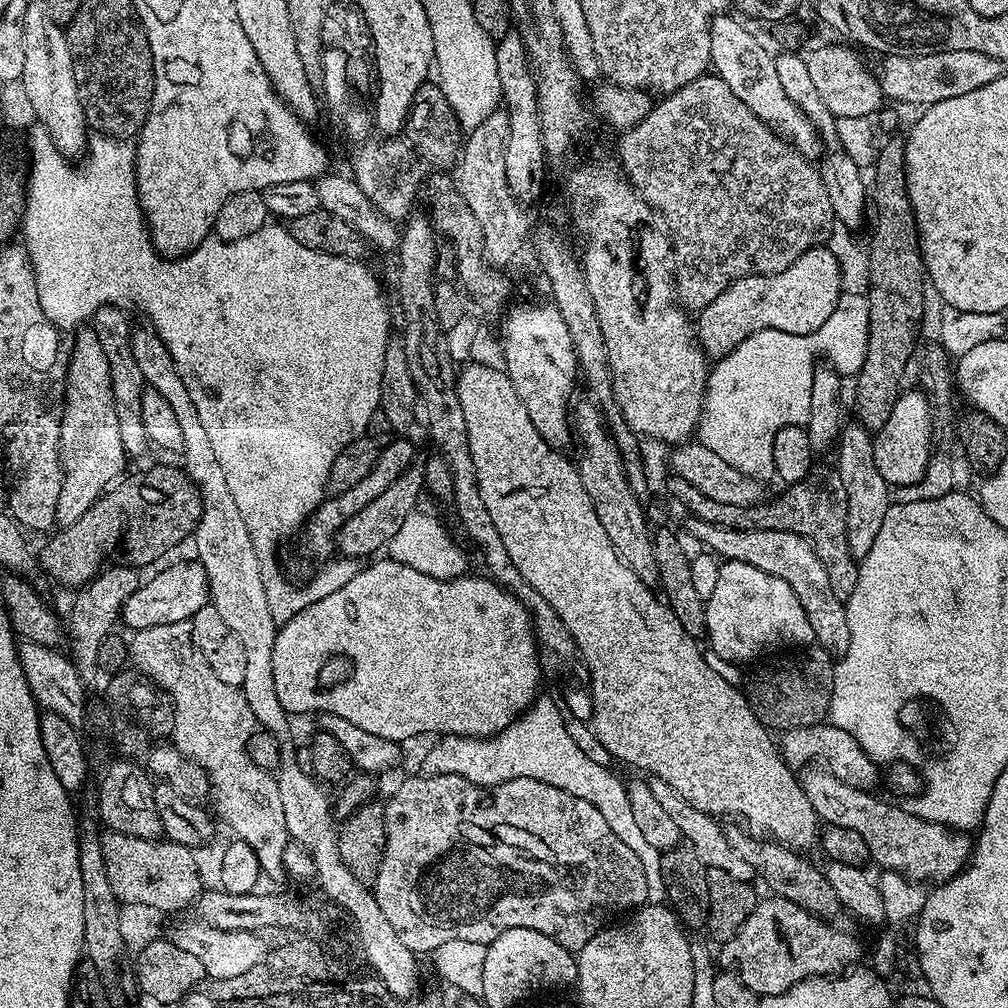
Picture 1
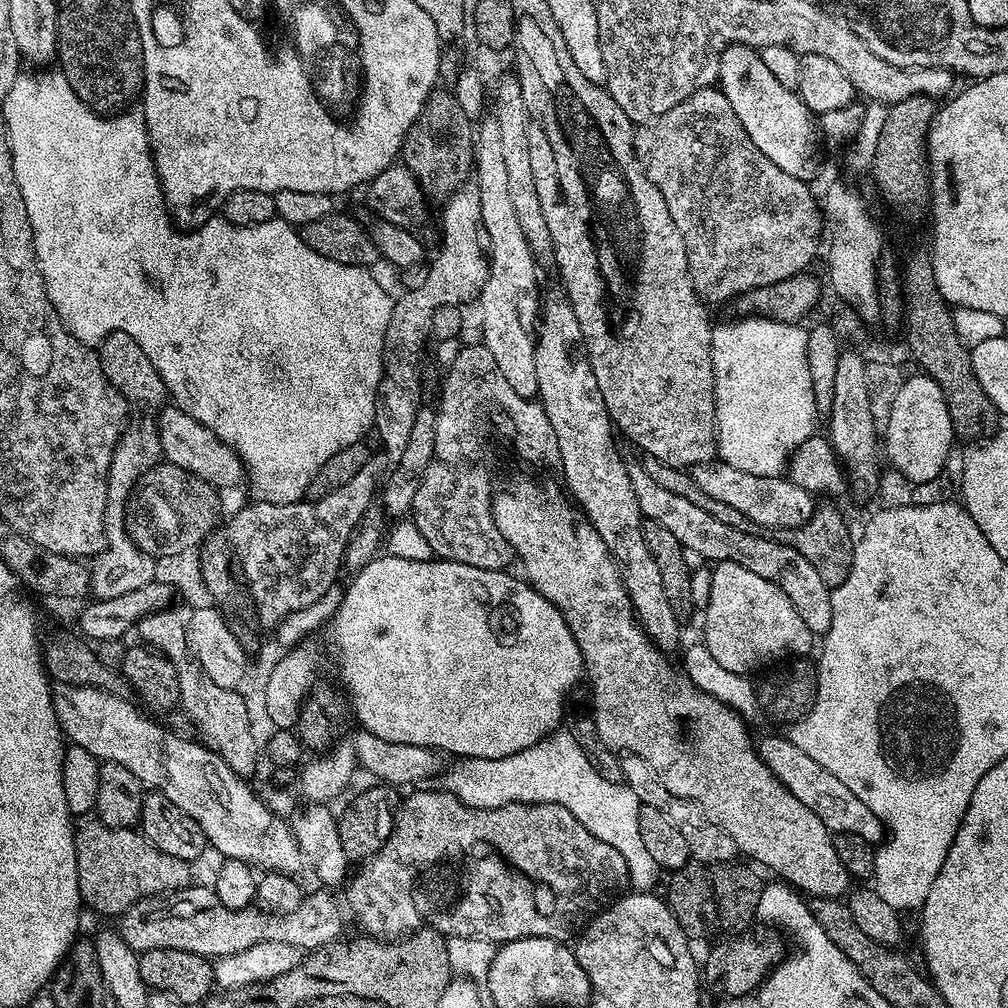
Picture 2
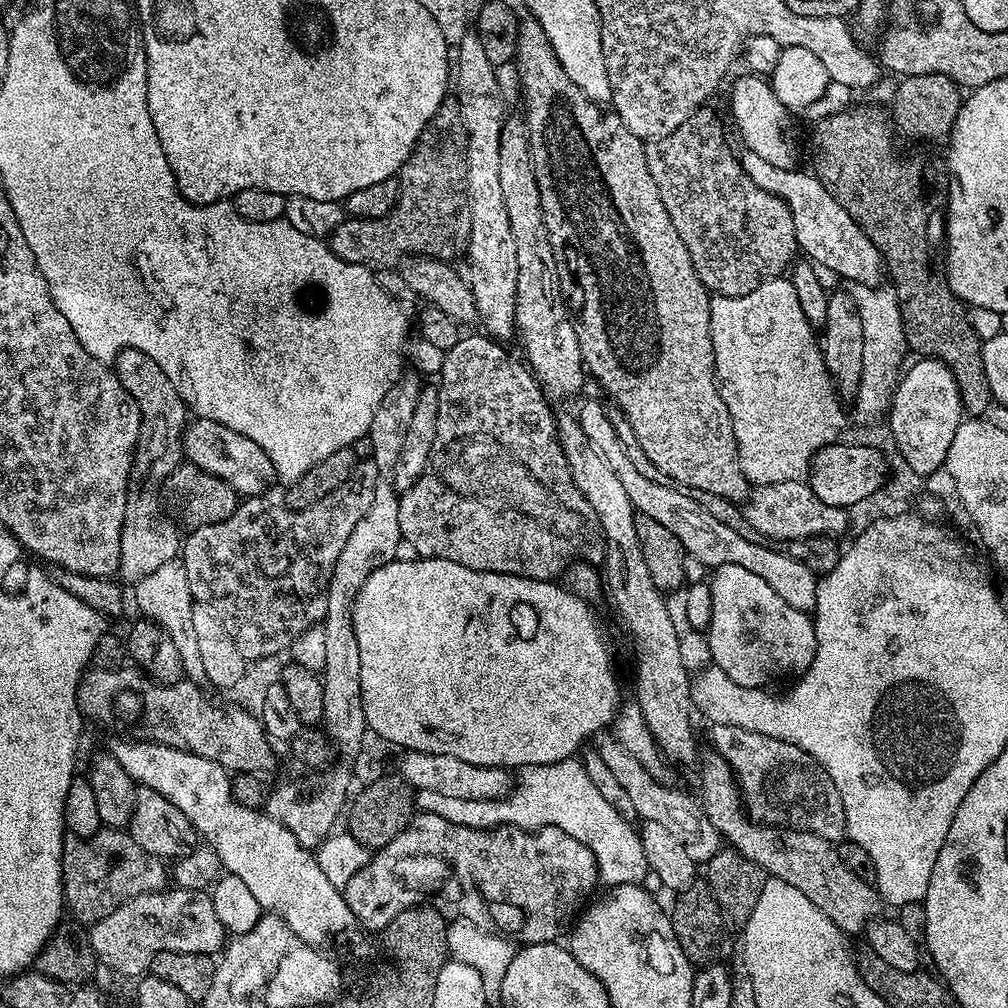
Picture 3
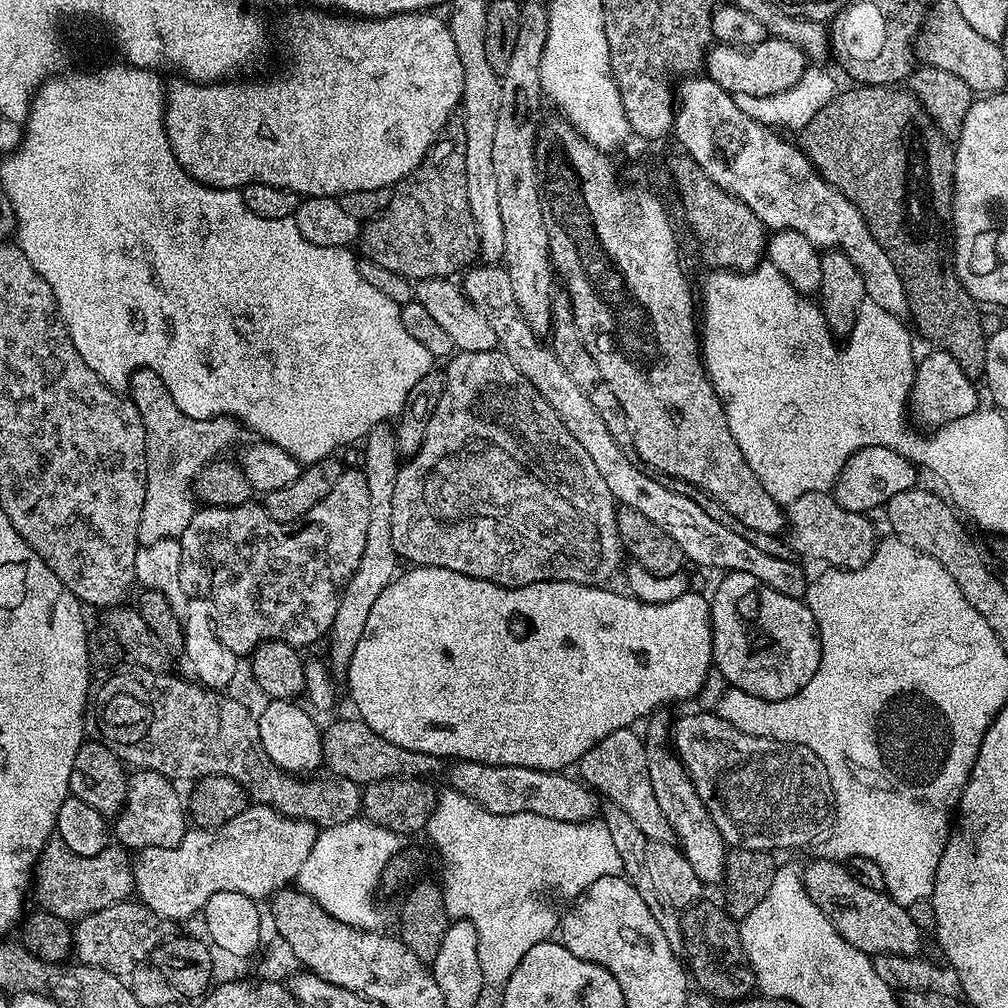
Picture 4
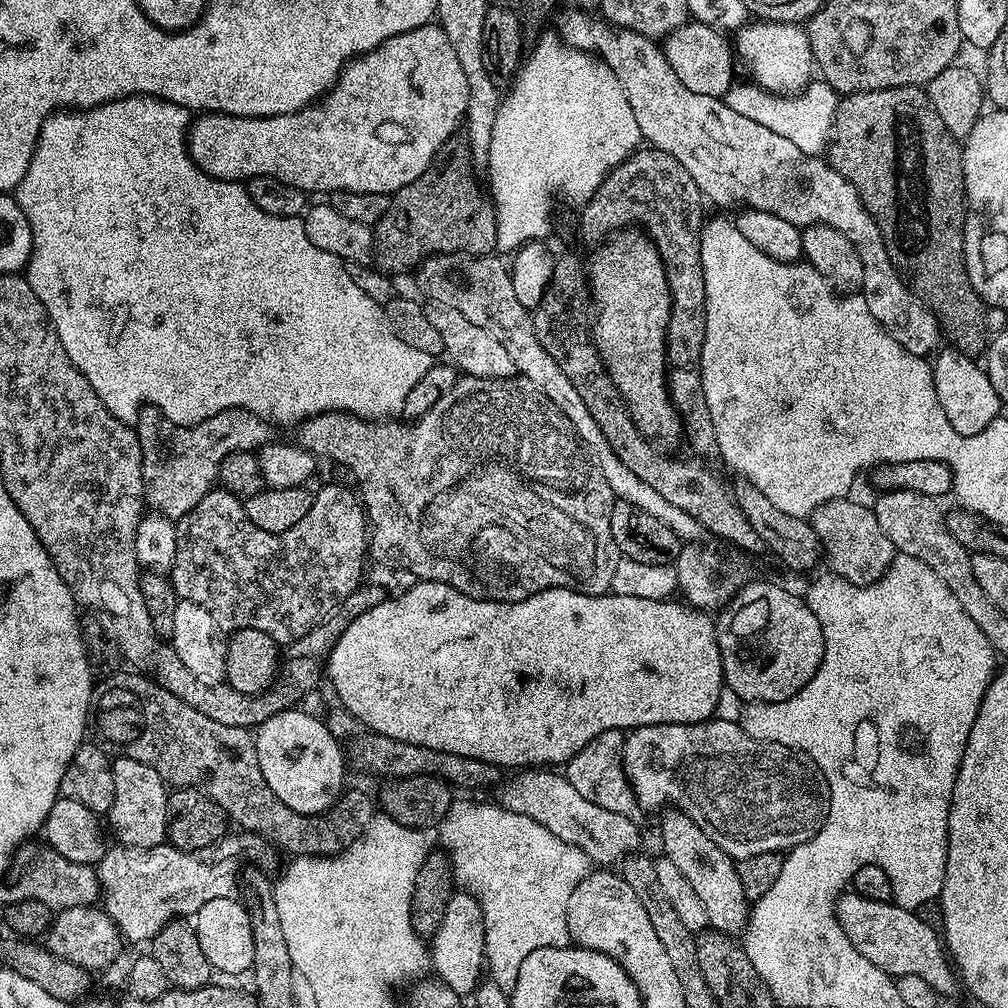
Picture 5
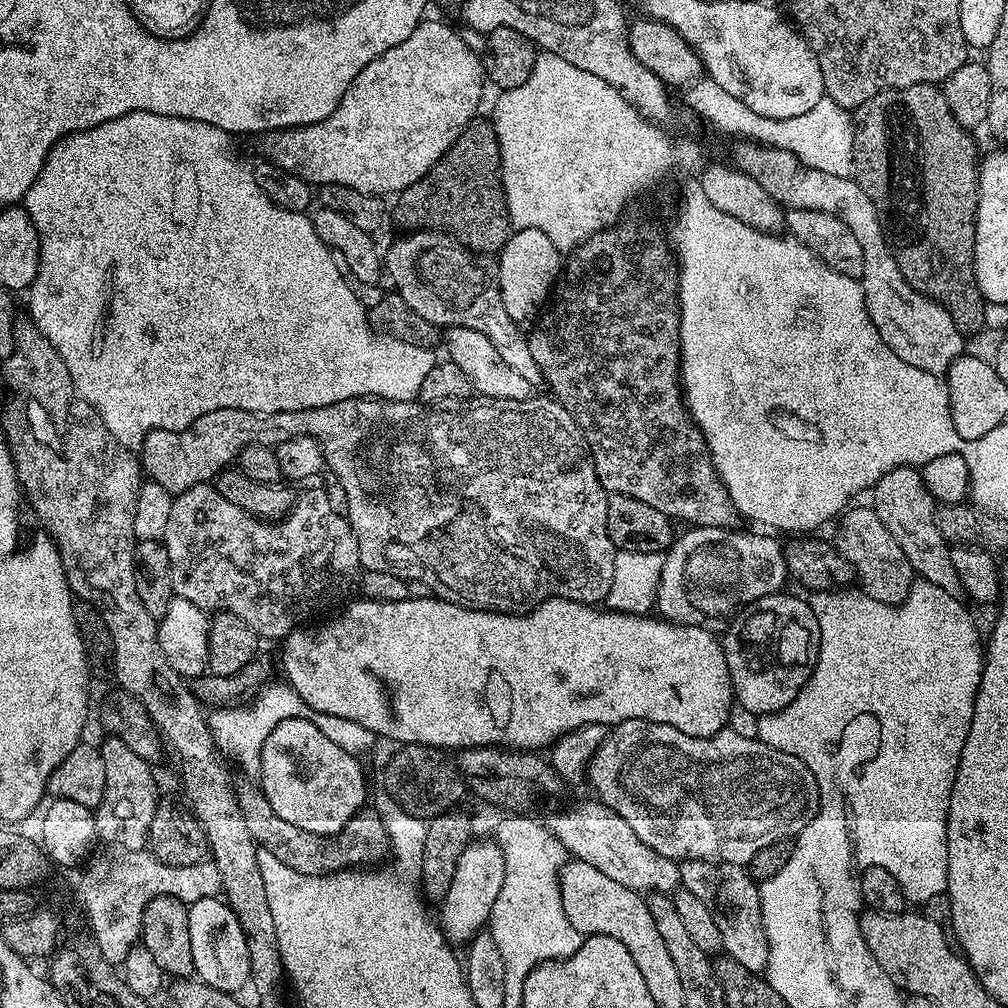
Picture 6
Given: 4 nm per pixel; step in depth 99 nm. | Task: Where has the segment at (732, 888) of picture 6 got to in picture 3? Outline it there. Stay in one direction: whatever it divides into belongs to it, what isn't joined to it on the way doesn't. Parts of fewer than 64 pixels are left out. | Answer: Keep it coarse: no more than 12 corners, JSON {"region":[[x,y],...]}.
{"region":[[579,419],[560,445],[604,531],[606,592],[636,647],[634,702],[692,764],[692,680],[632,507]]}

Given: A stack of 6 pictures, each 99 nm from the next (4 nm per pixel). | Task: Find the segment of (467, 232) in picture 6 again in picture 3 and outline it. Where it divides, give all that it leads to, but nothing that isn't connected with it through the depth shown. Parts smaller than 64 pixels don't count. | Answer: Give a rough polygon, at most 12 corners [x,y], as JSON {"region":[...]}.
{"region":[[445,98],[399,170],[395,206],[345,218],[328,249],[357,268],[463,257],[467,141]]}

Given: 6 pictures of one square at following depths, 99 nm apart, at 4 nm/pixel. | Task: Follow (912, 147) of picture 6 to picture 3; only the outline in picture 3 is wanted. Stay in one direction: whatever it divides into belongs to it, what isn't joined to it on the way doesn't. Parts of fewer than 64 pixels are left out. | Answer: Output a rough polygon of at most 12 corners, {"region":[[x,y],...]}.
{"region":[[880,108],[815,121],[811,171],[893,280],[909,349],[993,407],[946,279],[945,161]]}

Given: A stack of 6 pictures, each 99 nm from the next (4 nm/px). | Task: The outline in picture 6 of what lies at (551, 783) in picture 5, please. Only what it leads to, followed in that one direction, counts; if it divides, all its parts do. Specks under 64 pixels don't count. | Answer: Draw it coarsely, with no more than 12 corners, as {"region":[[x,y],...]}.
{"region":[[595,799],[546,827],[569,857],[641,894],[672,894],[680,864]]}

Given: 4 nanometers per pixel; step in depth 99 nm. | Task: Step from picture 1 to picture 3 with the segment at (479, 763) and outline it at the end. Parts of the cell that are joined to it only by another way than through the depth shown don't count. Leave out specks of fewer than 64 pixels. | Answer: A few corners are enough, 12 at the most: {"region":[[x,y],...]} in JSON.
{"region":[[579,759],[518,772],[502,800],[422,792],[468,828],[561,828],[600,880],[649,875],[640,833]]}

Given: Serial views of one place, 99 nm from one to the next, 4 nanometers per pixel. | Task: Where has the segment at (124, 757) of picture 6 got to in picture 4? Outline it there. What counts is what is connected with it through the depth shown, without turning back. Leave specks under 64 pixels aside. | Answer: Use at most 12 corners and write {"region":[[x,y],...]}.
{"region":[[149,768],[128,778],[114,836],[128,850],[182,842],[186,804]]}

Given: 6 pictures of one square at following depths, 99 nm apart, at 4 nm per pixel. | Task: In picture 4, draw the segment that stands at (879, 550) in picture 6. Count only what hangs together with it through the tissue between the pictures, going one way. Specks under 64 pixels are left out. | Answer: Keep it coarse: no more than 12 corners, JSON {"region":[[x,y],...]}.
{"region":[[828,492],[787,505],[797,553],[853,572],[876,528]]}

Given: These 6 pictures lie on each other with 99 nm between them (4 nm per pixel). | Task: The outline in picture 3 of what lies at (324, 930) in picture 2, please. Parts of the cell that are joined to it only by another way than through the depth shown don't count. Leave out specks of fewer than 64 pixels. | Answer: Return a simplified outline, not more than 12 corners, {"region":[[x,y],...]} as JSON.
{"region":[[204,890],[130,898],[91,925],[97,961],[139,978],[159,952],[225,947]]}

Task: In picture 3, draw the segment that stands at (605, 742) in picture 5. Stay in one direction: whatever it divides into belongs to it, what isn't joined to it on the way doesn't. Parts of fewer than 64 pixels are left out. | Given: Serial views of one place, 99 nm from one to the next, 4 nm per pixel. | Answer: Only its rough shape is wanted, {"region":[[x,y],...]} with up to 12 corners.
{"region":[[618,743],[598,755],[636,815],[666,826],[707,862],[722,837],[690,797],[667,788]]}

